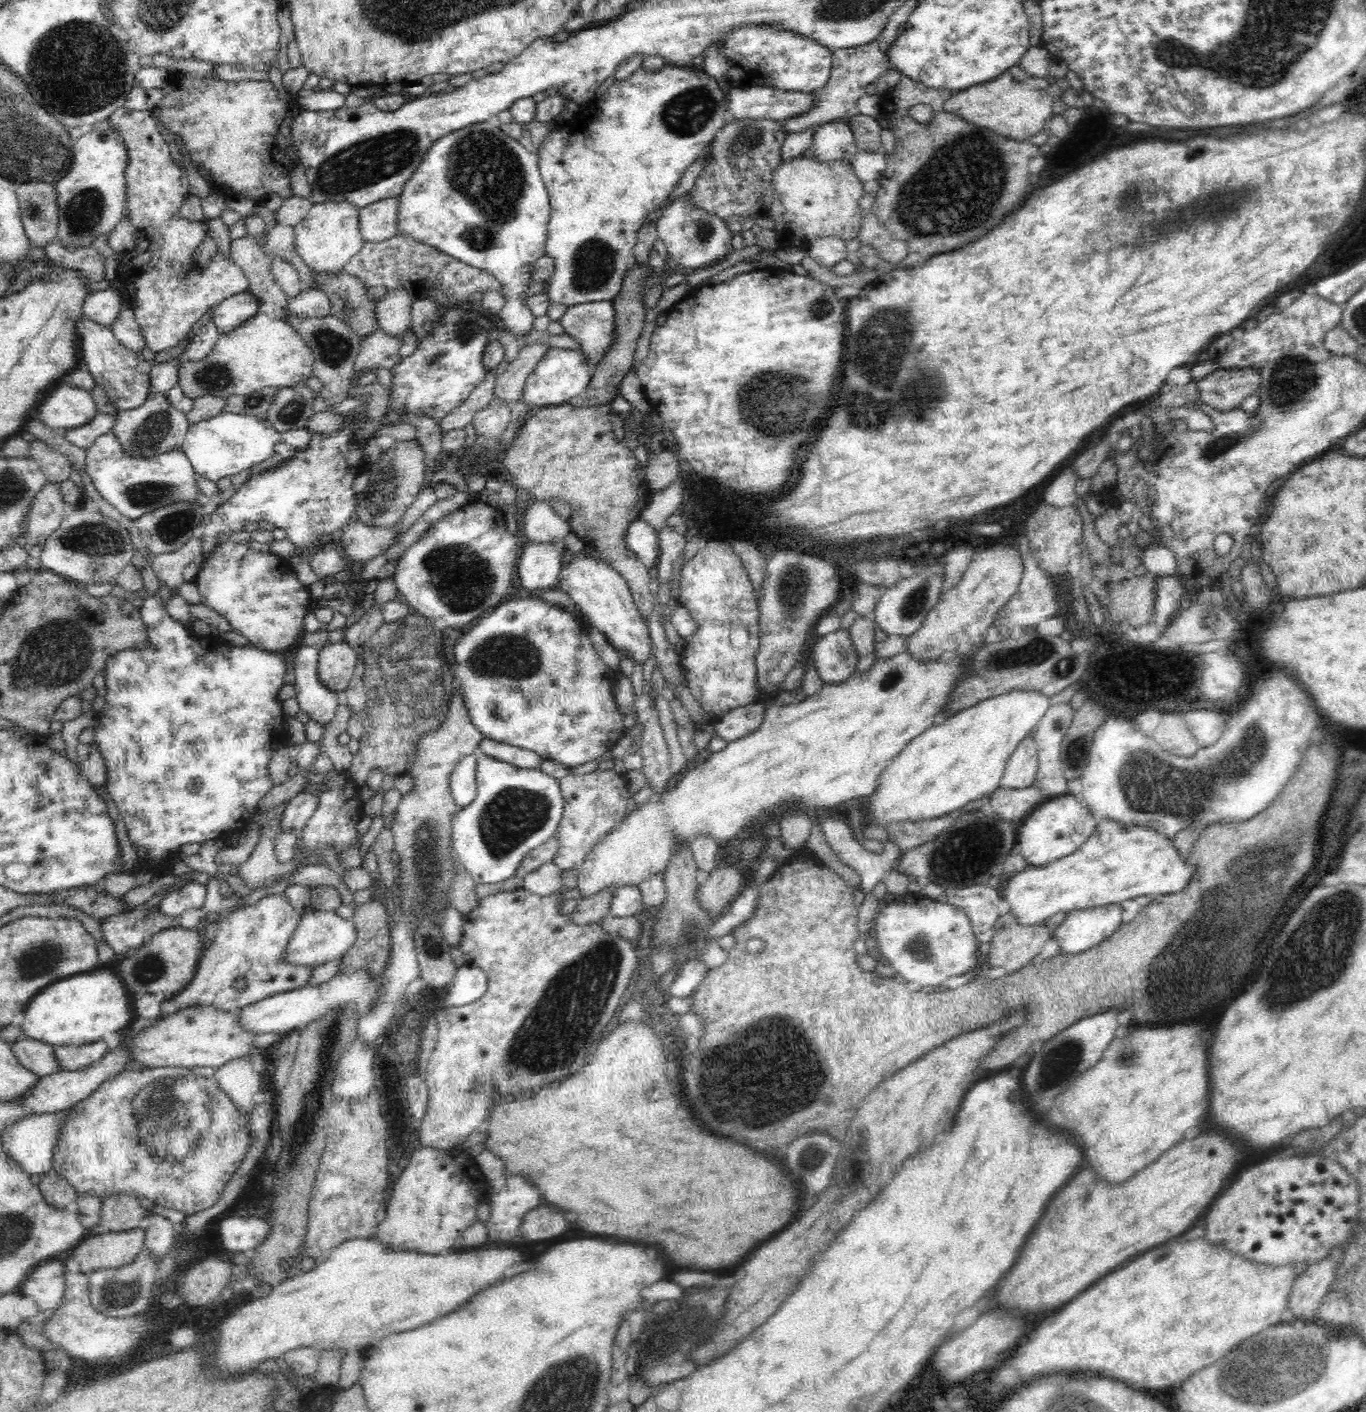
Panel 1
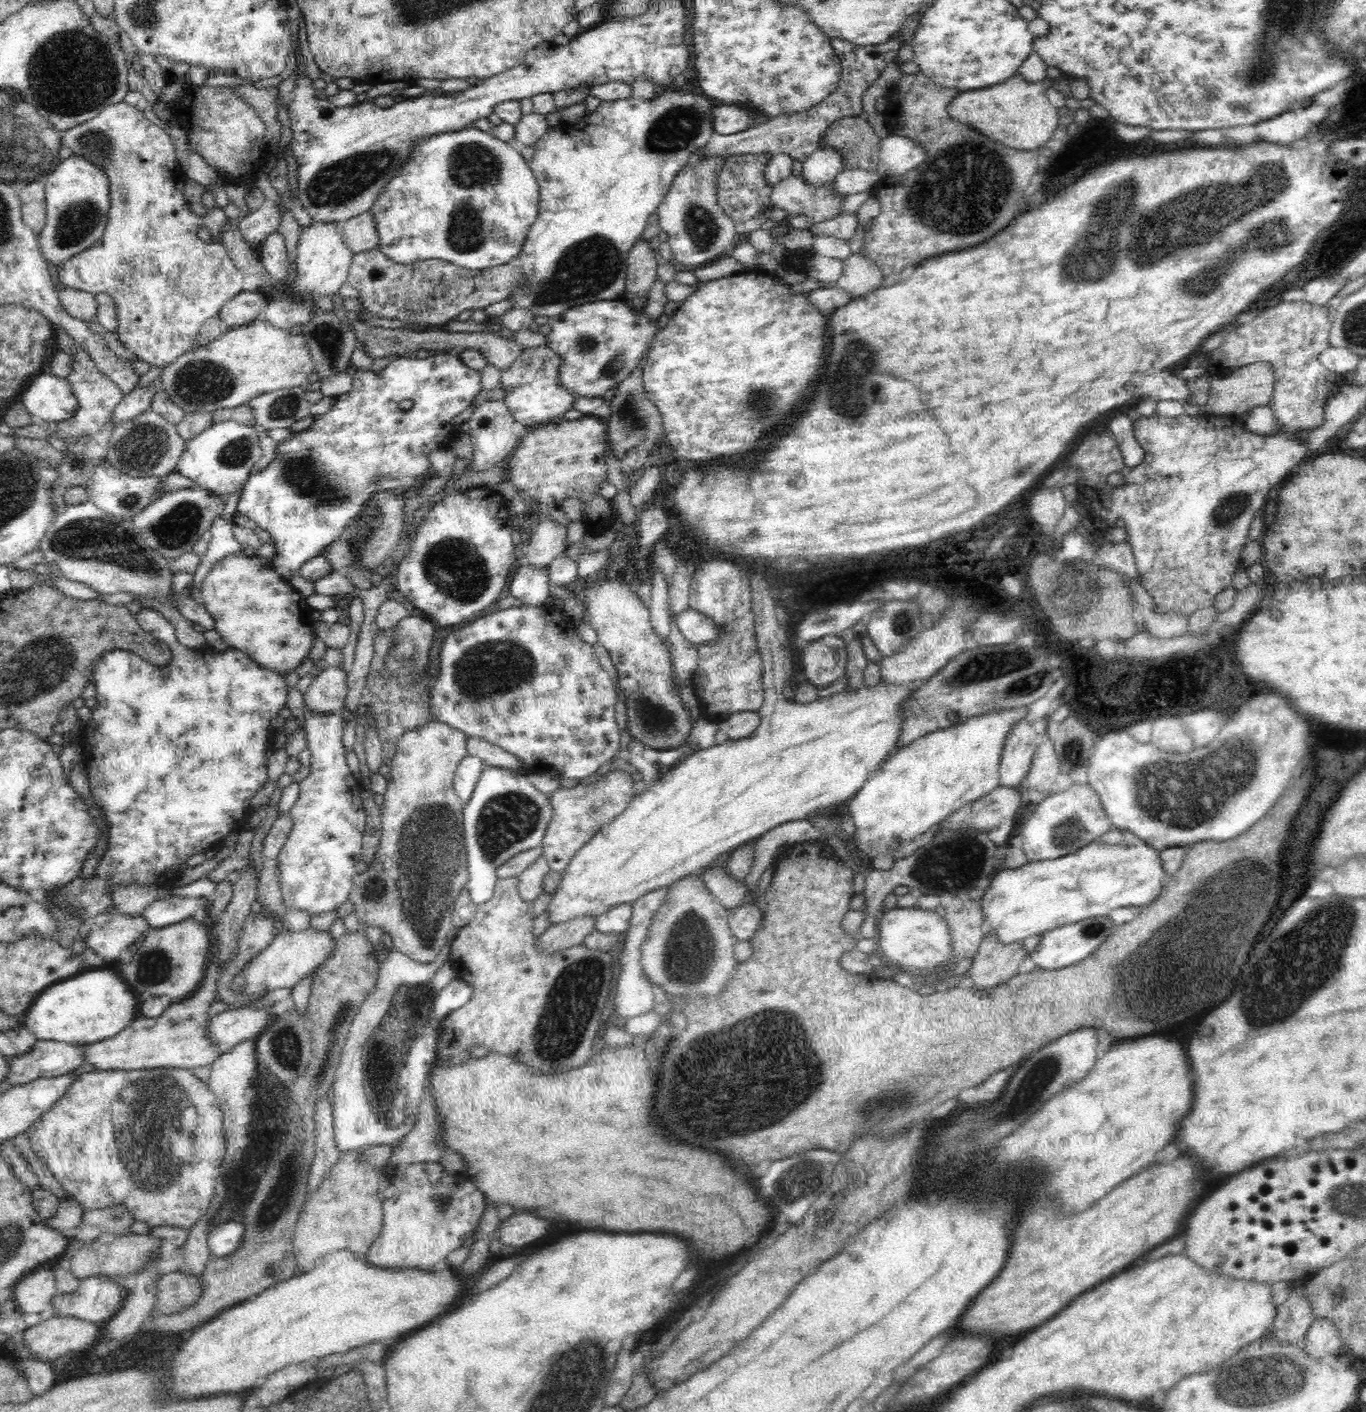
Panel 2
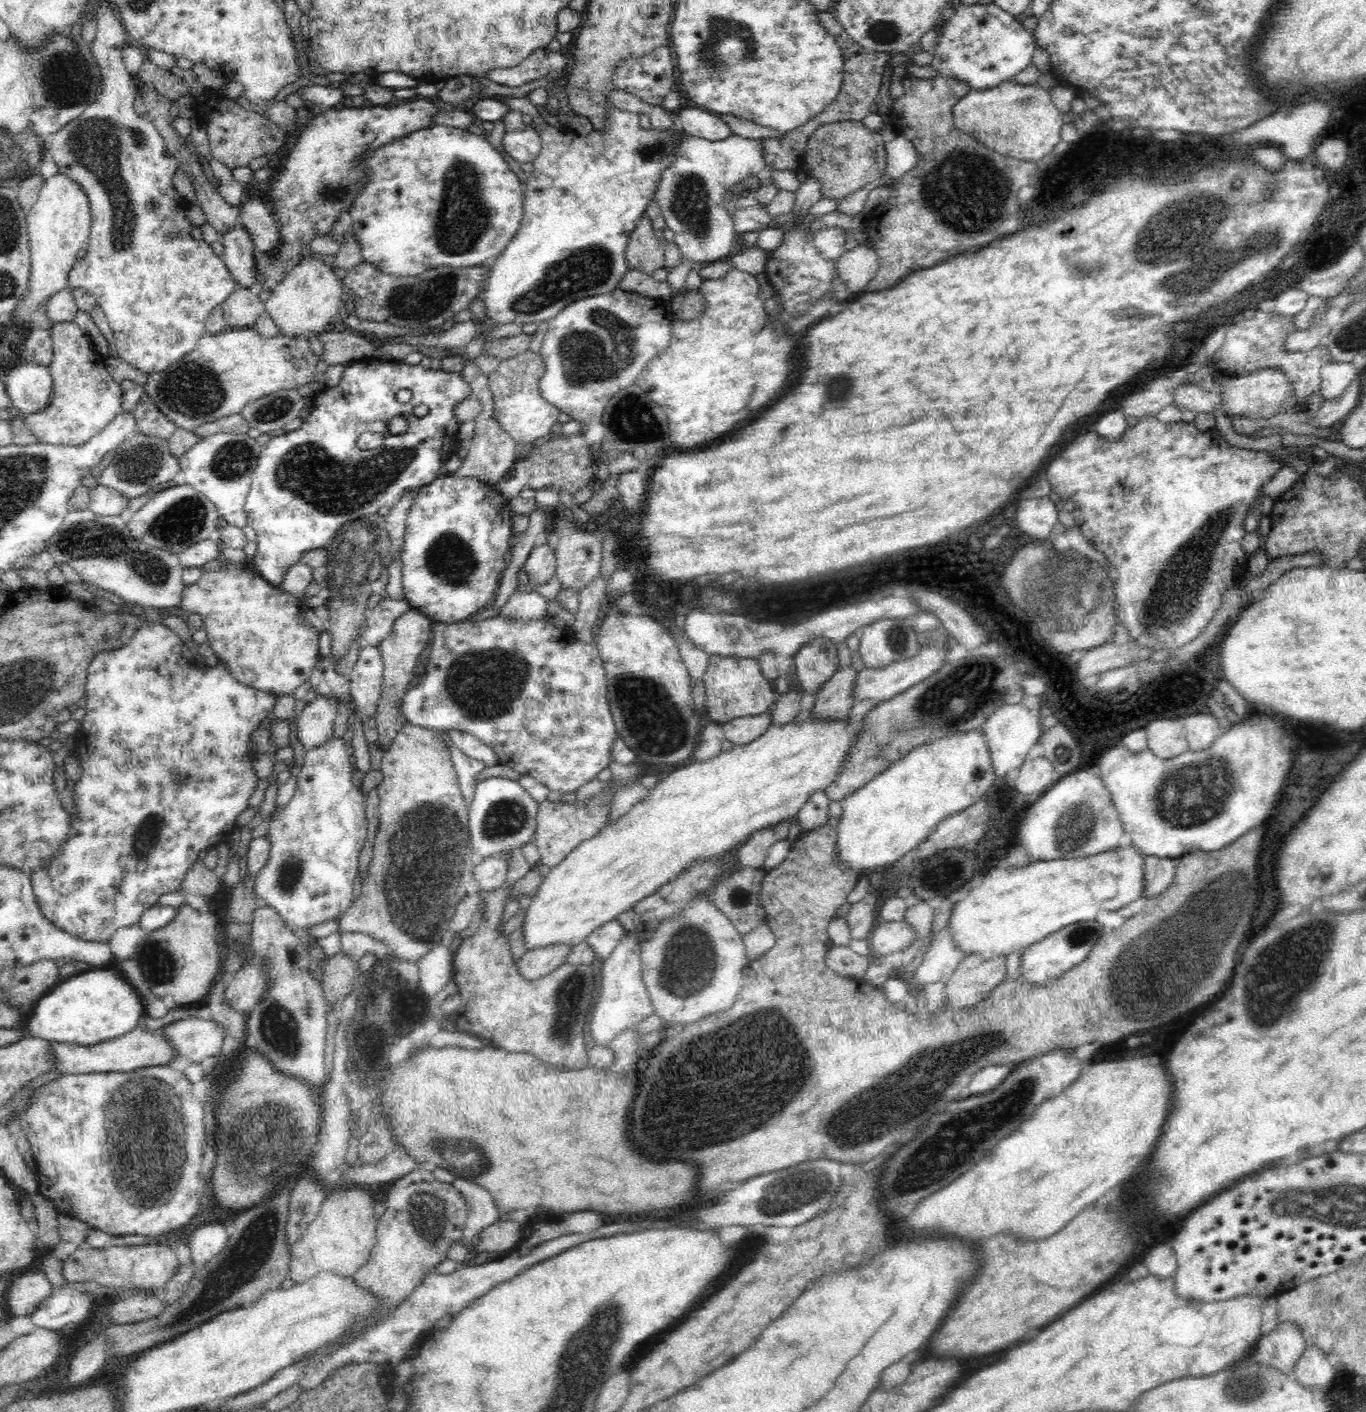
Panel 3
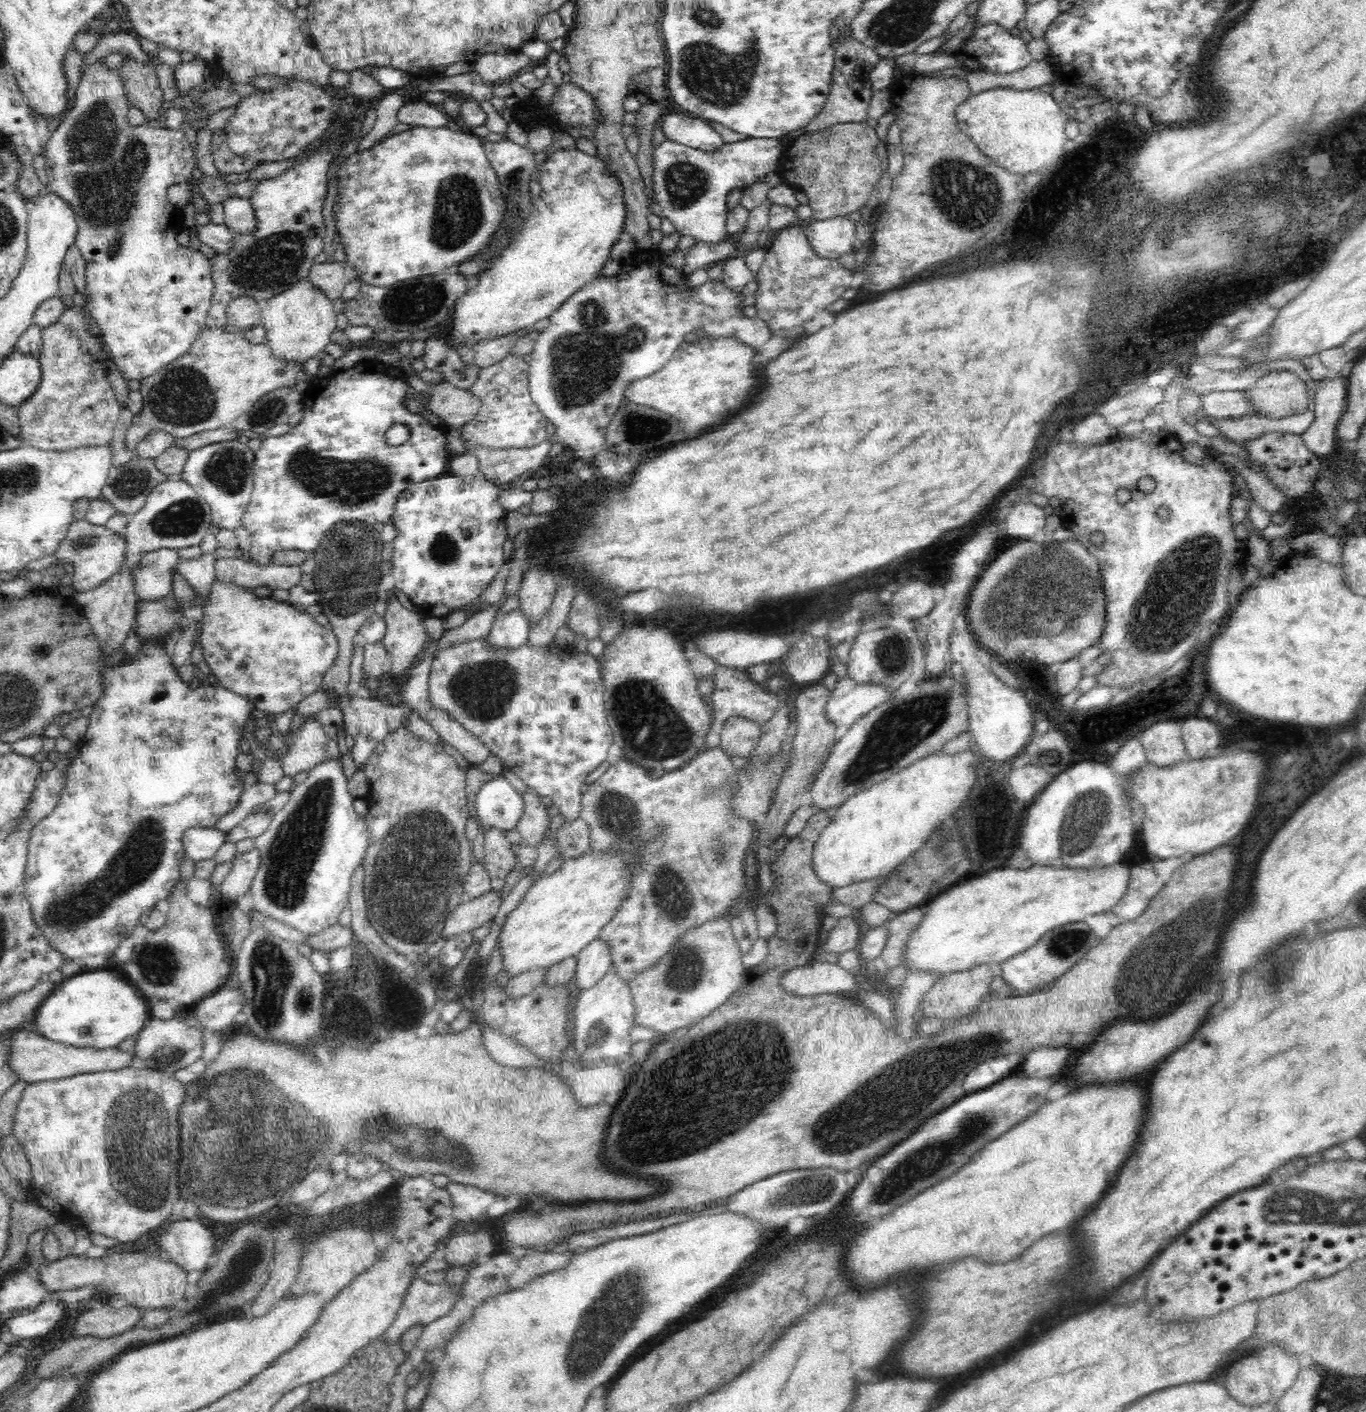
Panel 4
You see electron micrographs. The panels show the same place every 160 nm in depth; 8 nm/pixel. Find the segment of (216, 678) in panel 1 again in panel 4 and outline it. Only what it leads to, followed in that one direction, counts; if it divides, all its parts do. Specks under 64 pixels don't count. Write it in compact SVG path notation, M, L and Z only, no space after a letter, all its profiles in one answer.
M150 640L142 644L134 658L128 660L124 656L119 664L110 667L107 663L107 666L102 668L102 696L98 698L89 715L86 735L76 742L79 753L67 770L59 803L31 830L25 869L25 895L31 904L30 912L35 926L46 937L50 946L65 956L69 966L79 963L85 956L112 956L114 950L134 932L136 925L140 924L140 916L150 911L158 900L168 899L173 886L180 880L180 863L185 855L181 838L186 830L215 828L221 816L236 808L245 790L245 785L235 775L235 758L240 752L238 742L243 738L244 726L255 708L247 698L222 688L219 683L212 686L205 679L203 685L192 688L190 682L184 682L180 678L179 673L170 665L170 660L172 658L168 645Z

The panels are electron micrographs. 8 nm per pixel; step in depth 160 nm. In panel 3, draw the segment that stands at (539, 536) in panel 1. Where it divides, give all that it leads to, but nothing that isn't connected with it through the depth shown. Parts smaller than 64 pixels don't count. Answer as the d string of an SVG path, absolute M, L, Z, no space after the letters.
M553 538L549 543L532 548L523 566L530 584L548 584L552 580L556 568L554 540Z

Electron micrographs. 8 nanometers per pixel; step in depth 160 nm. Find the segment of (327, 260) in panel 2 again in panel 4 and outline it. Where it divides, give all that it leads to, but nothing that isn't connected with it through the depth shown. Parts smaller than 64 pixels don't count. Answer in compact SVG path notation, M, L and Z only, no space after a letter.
M309 278L294 282L288 290L267 299L261 312L261 323L266 329L266 343L280 360L304 364L316 355L323 355L336 328L336 310L321 290Z

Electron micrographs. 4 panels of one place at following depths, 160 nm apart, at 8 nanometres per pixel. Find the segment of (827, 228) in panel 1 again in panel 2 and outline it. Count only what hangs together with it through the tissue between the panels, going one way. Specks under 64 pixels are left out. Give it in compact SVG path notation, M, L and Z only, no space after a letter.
M790 174L789 178L772 187L771 201L776 209L785 210L788 216L806 215L813 218L813 225L817 225L835 216L842 215L840 208L846 196L842 197L842 195L834 193L832 186L834 186L834 182L820 187L810 187L802 174L800 176Z

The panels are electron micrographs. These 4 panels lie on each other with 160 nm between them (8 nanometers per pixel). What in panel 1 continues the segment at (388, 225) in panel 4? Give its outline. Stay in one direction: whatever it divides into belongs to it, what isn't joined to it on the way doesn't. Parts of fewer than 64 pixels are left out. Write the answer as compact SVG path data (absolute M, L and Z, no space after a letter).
M480 122L479 124L469 125L461 130L446 134L446 136L442 136L437 142L434 142L434 145L430 146L430 149L426 152L422 164L418 165L415 171L412 178L406 182L402 194L398 197L397 234L409 236L418 242L422 241L424 244L431 245L451 258L456 258L459 262L487 270L491 275L494 275L503 284L505 295L504 306L499 310L495 318L501 324L504 324L504 329L514 334L516 339L519 340L520 337L523 337L528 331L533 329L532 322L534 322L535 316L531 313L527 305L528 297L524 295L524 292L530 285L534 262L546 254L545 242L551 213L550 197L548 197L548 190L540 175L537 152L530 149L528 144L523 140L510 137L507 133L502 132L500 128L497 128L497 126L490 124L490 122Z

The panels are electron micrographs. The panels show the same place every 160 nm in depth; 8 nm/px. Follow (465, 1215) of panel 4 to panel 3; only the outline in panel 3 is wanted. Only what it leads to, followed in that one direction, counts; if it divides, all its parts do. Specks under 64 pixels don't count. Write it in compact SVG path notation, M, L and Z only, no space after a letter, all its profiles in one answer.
M455 1178L451 1183L461 1192L468 1207L468 1218L465 1220L463 1238L460 1241L468 1248L467 1258L471 1258L473 1254L478 1253L475 1250L477 1236L503 1217L500 1212L496 1212L497 1205L485 1188L464 1178Z

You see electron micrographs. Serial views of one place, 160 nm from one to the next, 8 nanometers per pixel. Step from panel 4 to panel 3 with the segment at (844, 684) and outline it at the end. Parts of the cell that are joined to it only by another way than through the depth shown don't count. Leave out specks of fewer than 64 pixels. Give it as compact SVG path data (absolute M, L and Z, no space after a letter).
M931 638L921 647L918 651L918 655L912 659L902 660L885 668L864 669L861 672L857 672L852 689L853 700L860 702L860 700L868 699L875 700L875 702L878 703L890 700L890 698L912 688L912 686L942 668L945 664L945 658L946 649L944 650L936 639Z

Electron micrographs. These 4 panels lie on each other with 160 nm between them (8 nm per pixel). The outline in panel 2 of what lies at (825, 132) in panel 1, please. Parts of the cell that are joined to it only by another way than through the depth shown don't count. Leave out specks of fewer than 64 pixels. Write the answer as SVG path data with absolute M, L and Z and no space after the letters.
M830 147L816 148L803 163L802 177L810 187L820 187L832 183L843 170L842 155Z

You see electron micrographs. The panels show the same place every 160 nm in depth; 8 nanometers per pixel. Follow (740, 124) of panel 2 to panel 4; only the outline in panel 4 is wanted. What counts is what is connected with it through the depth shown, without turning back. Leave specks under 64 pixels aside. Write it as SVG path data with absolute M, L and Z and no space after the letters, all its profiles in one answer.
M687 113L664 115L660 122L664 136L680 145L714 153L725 144L708 122Z

